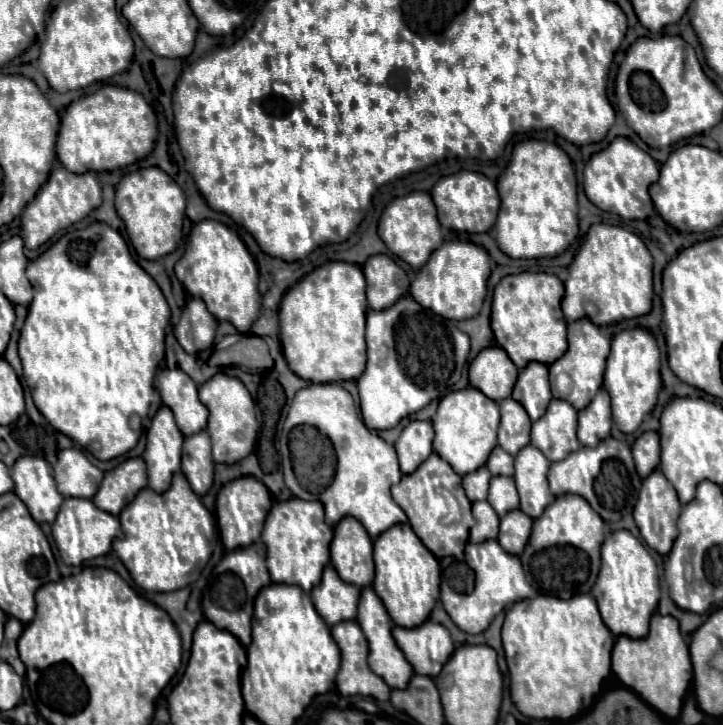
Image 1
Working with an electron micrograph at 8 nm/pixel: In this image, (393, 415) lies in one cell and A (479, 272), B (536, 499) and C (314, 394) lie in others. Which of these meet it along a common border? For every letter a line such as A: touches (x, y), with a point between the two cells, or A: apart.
A: touches (430, 309)
B: apart
C: touches (365, 424)

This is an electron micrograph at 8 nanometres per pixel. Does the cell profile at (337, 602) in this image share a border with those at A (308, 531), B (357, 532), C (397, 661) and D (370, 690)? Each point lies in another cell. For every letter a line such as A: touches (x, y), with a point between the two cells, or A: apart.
A: touches (321, 577)
B: touches (341, 578)
C: touches (357, 603)
D: touches (342, 620)

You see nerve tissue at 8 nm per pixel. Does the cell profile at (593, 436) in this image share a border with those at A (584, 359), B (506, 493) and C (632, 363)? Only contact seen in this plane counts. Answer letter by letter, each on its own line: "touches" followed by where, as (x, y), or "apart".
A: touches (591, 400)
B: apart
C: touches (609, 403)

